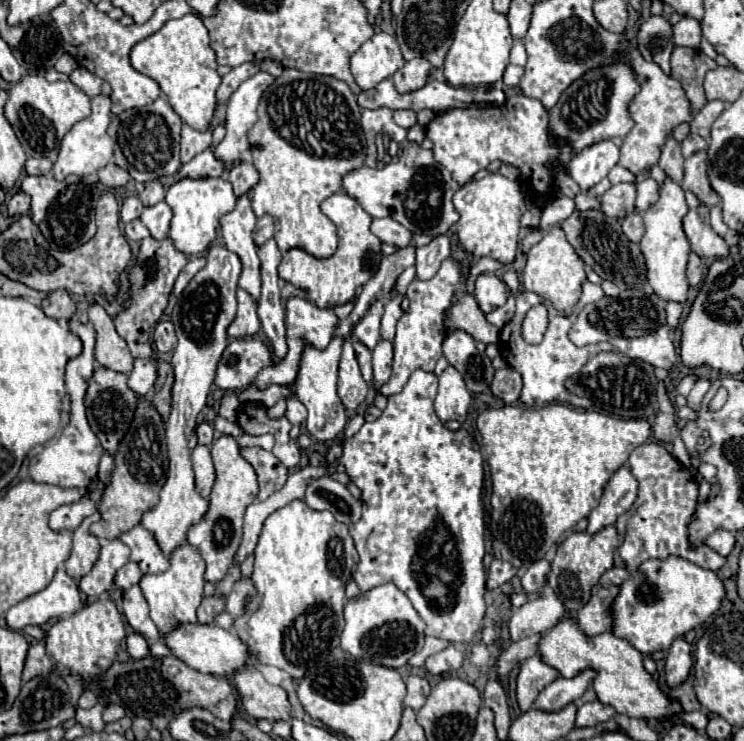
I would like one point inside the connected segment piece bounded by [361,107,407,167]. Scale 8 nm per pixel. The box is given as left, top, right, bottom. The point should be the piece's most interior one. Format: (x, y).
(377, 121)

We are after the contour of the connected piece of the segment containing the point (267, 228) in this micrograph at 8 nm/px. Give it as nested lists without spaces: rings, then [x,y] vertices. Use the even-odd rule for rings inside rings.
[[[263,215],[257,219],[257,225],[255,225],[255,231],[253,231],[253,237],[255,237],[255,243],[257,247],[261,247],[267,239],[273,237],[273,231],[275,231],[275,223],[269,215]]]

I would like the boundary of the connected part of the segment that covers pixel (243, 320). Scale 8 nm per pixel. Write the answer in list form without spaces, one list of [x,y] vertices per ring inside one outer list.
[[[239,289],[237,291],[237,299],[239,299],[239,311],[237,311],[237,319],[229,325],[229,337],[251,337],[261,329],[259,317],[257,317],[257,305],[251,299],[251,295],[247,295],[247,291]]]

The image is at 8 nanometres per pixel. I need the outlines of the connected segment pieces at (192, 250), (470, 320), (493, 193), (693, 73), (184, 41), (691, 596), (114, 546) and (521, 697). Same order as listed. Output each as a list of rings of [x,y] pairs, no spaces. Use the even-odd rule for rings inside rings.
[[[219,177],[219,179],[201,179],[201,181],[183,179],[169,187],[165,201],[173,209],[169,239],[173,241],[177,251],[185,253],[187,257],[193,257],[209,249],[209,245],[217,239],[219,221],[225,213],[233,211],[237,197],[231,189],[231,183]]]
[[[461,291],[457,295],[457,301],[447,311],[445,325],[449,331],[461,329],[469,333],[475,341],[483,341],[483,343],[499,341],[499,329],[485,319],[485,313],[479,309],[477,301],[467,291]]]
[[[489,173],[477,183],[465,183],[453,195],[453,205],[459,213],[455,233],[467,253],[475,257],[491,257],[503,265],[515,261],[519,247],[519,221],[525,207],[525,197],[517,181],[509,181],[499,173]]]
[[[675,47],[671,53],[671,77],[677,79],[687,99],[691,101],[691,111],[697,113],[707,103],[705,91],[703,91],[703,77],[707,71],[715,69],[717,63],[709,59],[699,49],[691,47]]]
[[[185,15],[179,19],[169,19],[157,33],[131,49],[131,65],[139,73],[157,81],[183,123],[197,131],[209,129],[217,109],[215,91],[221,83],[221,77],[217,73],[215,51],[209,47],[207,29],[199,17]]]
[[[669,555],[667,559],[649,559],[621,585],[621,593],[611,607],[611,615],[615,615],[613,633],[621,639],[627,639],[643,655],[649,655],[653,651],[667,651],[677,637],[683,637],[691,629],[701,627],[721,607],[723,599],[725,583],[717,577],[715,571],[703,569],[683,557],[673,555]]]
[[[113,539],[103,543],[99,559],[95,561],[93,569],[81,579],[79,589],[87,597],[97,597],[113,587],[113,577],[119,567],[129,561],[129,547],[121,543],[121,539]]]
[[[537,655],[525,659],[521,663],[521,669],[519,669],[519,675],[517,675],[519,709],[523,713],[529,711],[533,707],[537,695],[541,693],[541,689],[545,689],[557,677],[559,677],[559,671],[555,671],[553,667],[547,667]]]

